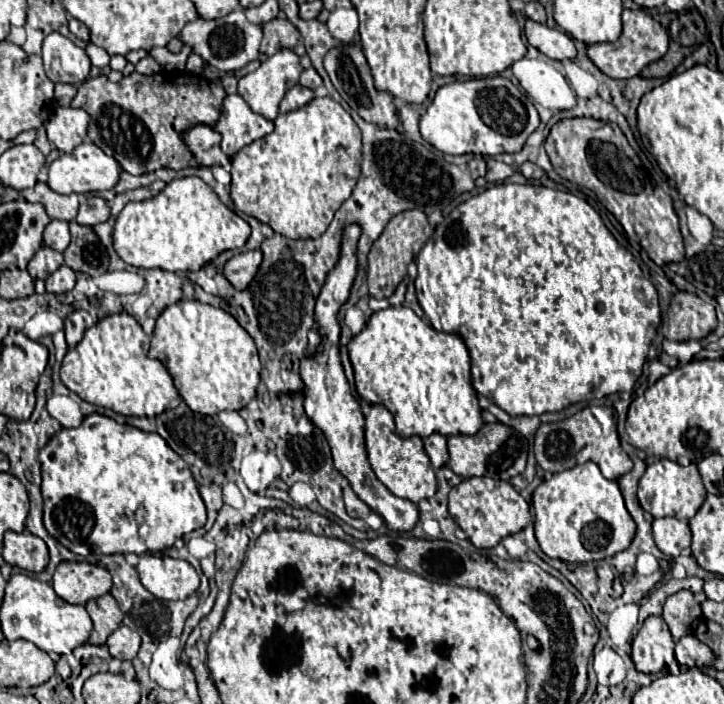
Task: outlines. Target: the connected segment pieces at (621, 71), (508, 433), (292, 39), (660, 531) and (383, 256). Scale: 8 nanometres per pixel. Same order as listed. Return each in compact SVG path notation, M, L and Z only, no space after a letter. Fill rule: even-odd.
M623 10L623 34L619 40L615 42L607 42L607 44L591 44L587 48L587 56L591 58L591 62L609 78L633 78L639 76L639 72L659 60L669 46L669 34L667 30L655 22L647 12L643 10Z
M497 422L497 424L485 424L475 436L449 436L449 462L447 466L459 474L461 478L471 476L489 476L497 478L497 462L499 462L499 480L511 480L517 474L523 474L525 462L527 462L527 440L513 428ZM499 448L499 458L497 458Z
M275 18L263 24L261 52L273 54L279 48L293 48L299 42L299 30L287 18Z
M657 518L653 522L653 538L657 548L671 558L691 555L692 533L689 524L677 518Z
M419 208L401 212L389 221L385 232L375 240L371 252L369 252L369 266L367 266L367 286L369 294L375 298L389 298L399 282L407 274L407 266L410 264L423 244L433 235L427 215Z

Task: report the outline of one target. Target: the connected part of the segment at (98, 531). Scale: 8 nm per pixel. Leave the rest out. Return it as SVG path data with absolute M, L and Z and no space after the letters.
M91 414L91 416L85 416L83 418L83 424L79 428L63 428L59 430L49 442L47 446L39 452L39 462L41 462L41 476L43 476L43 482L41 482L41 490L43 490L43 500L45 500L45 514L43 514L43 524L47 528L47 532L57 538L65 548L69 548L71 552L79 554L79 556L89 556L89 554L129 554L129 552L135 552L135 554L143 554L145 550L149 552L161 552L161 550L167 550L173 546L173 542L177 538L181 538L183 534L189 534L193 530L199 530L203 528L203 524L207 522L207 510L205 510L205 504L203 504L203 498L197 490L197 484L191 476L191 470L187 466L187 462L171 450L171 446L157 434L157 432L143 432L135 426L129 426L129 424L119 424L115 422L113 418L107 418L107 416L101 416L101 414Z

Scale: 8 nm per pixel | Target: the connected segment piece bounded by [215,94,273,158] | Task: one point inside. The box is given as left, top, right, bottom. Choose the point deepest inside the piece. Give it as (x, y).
(239, 125)

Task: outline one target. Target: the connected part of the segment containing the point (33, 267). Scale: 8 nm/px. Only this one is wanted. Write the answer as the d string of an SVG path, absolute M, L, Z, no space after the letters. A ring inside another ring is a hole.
M41 246L39 252L35 252L35 256L29 260L29 274L31 274L31 278L45 280L61 264L63 264L63 254L61 252L53 250L53 248L47 248L47 246Z

